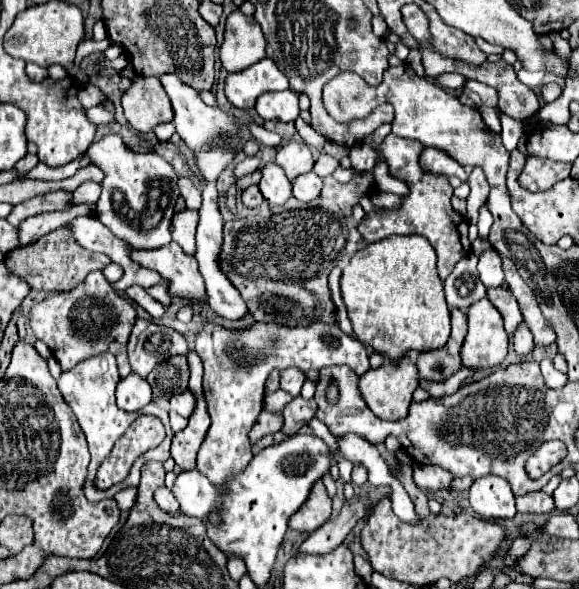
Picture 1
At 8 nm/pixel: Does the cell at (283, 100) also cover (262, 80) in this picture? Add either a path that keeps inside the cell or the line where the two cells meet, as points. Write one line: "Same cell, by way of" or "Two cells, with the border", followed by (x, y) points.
Two cells, with the border (254, 108), (257, 98), (262, 93), (285, 91), (289, 88)

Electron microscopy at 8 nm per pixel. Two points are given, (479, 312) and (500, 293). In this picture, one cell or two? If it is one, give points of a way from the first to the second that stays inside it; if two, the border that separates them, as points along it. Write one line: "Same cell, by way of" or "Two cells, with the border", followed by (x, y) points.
Two cells, with the border (487, 297), (500, 312), (504, 329), (509, 336)

